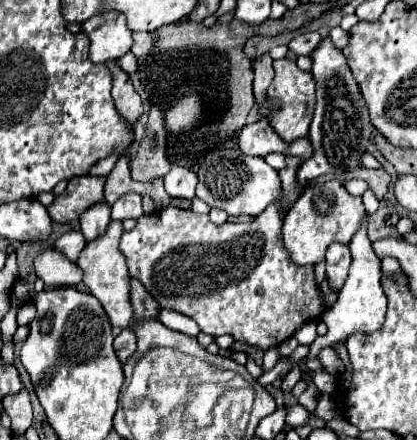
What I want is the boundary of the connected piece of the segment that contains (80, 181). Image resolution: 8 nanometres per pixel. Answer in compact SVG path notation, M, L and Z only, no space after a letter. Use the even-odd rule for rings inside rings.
M95 175L73 177L67 189L61 195L57 195L55 201L47 207L51 219L59 223L71 223L79 219L81 213L85 213L89 207L105 201L103 197L105 181L107 177L95 177Z

